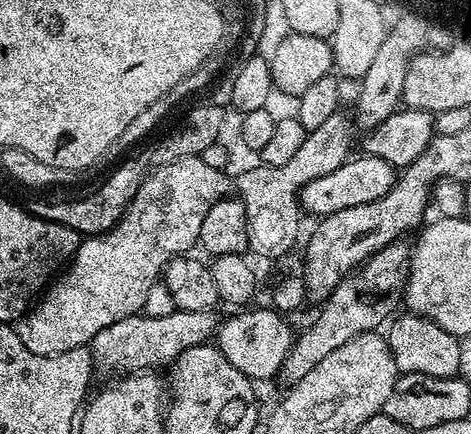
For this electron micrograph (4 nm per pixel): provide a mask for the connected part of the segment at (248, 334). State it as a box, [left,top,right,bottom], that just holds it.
[217,308,293,381]

